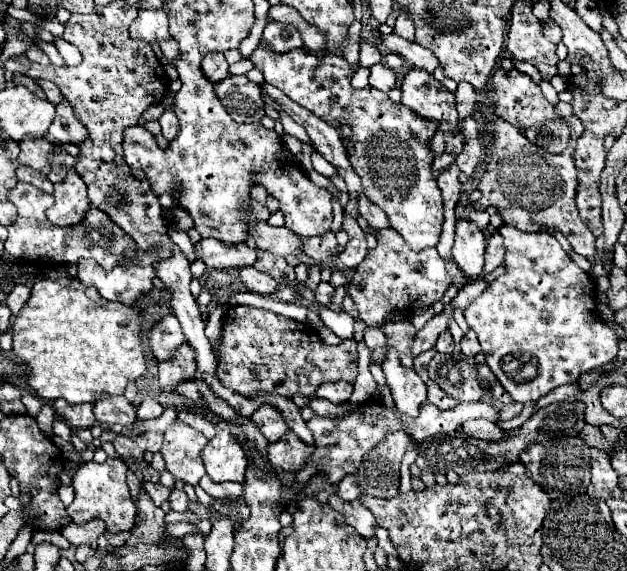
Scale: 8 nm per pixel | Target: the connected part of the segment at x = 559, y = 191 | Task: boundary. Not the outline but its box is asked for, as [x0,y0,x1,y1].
[472,115,596,257]

